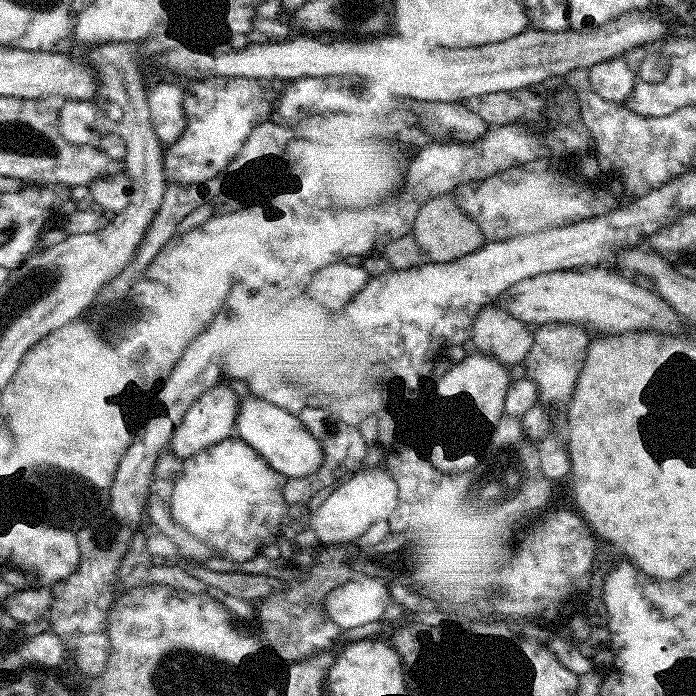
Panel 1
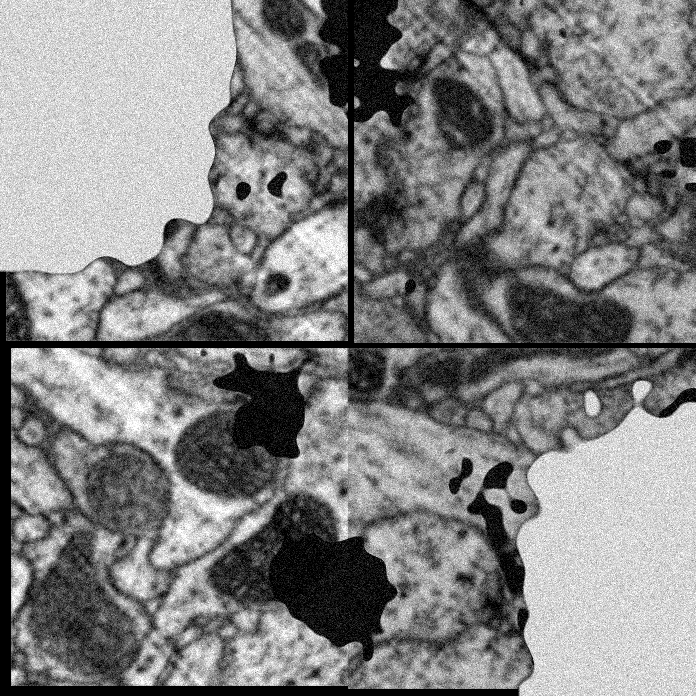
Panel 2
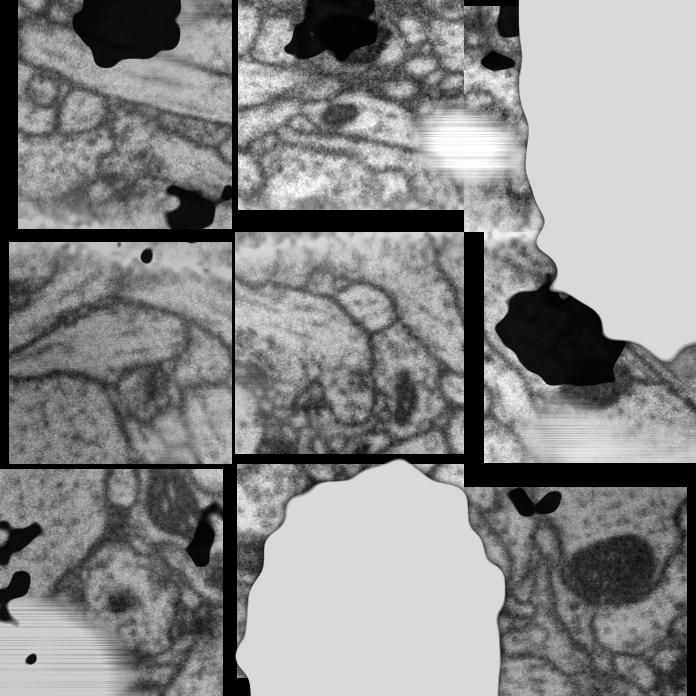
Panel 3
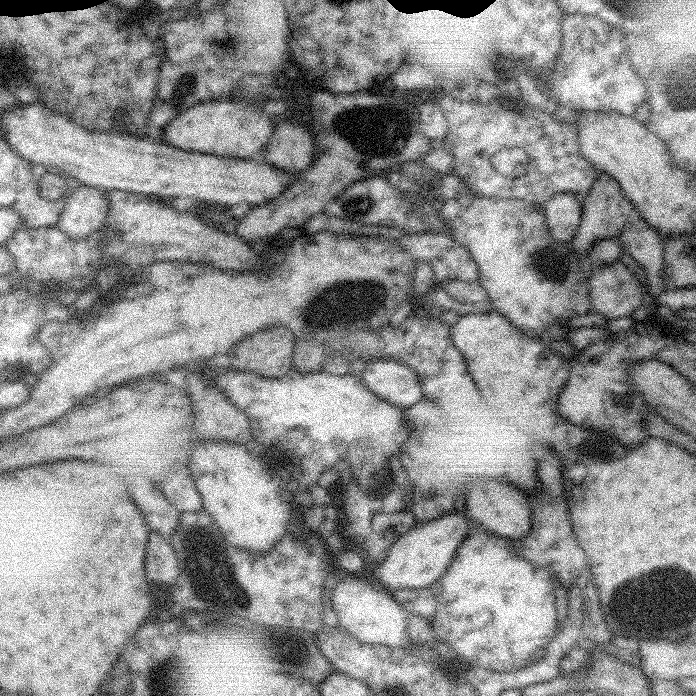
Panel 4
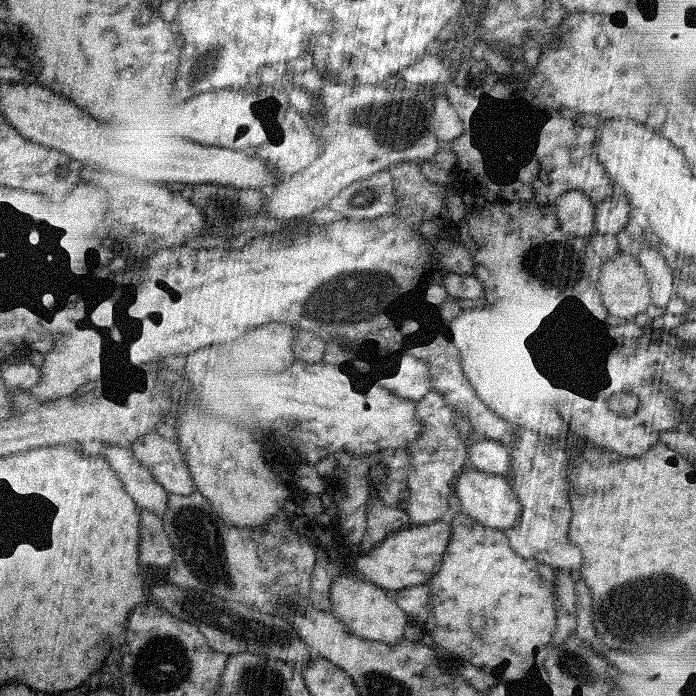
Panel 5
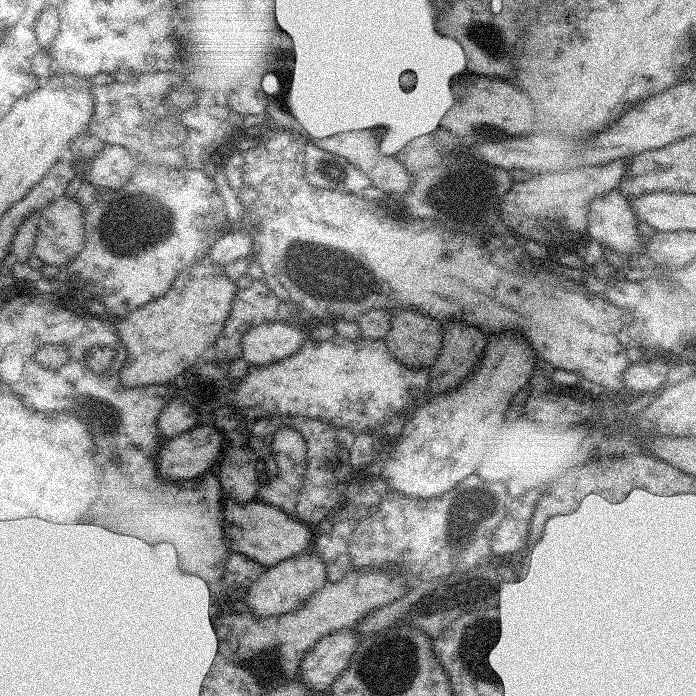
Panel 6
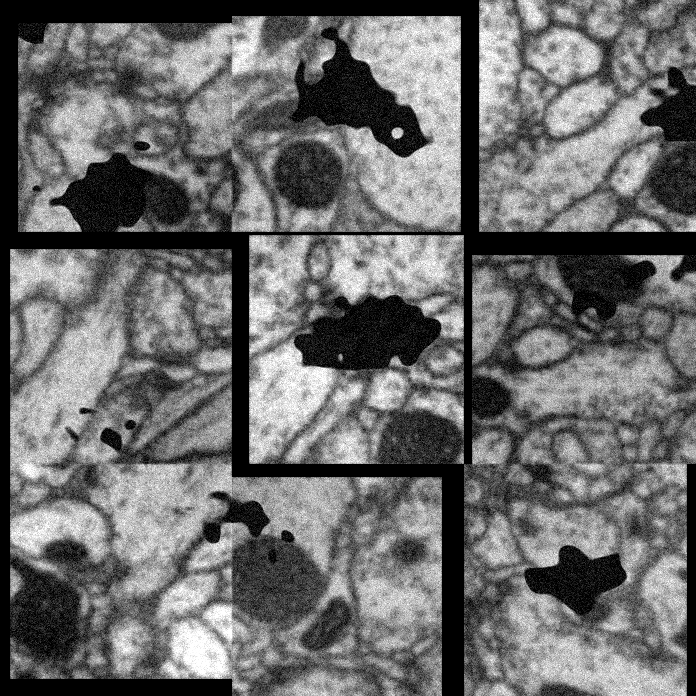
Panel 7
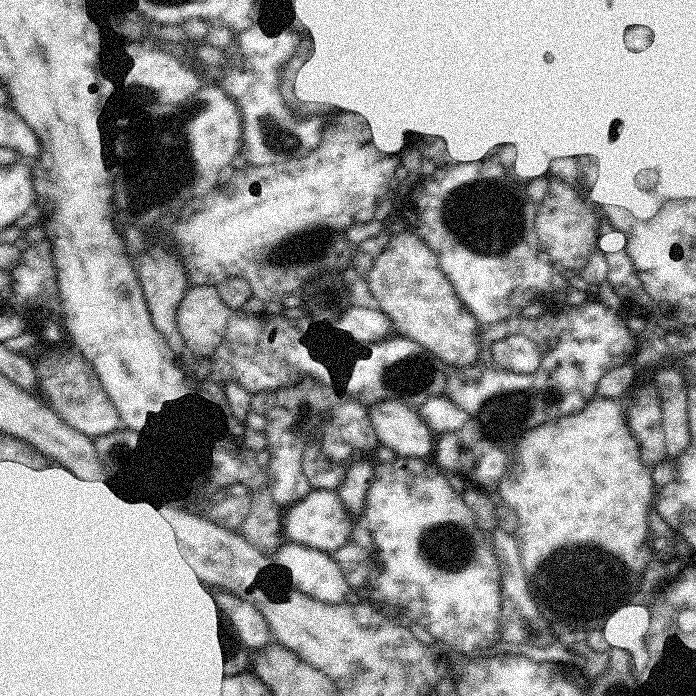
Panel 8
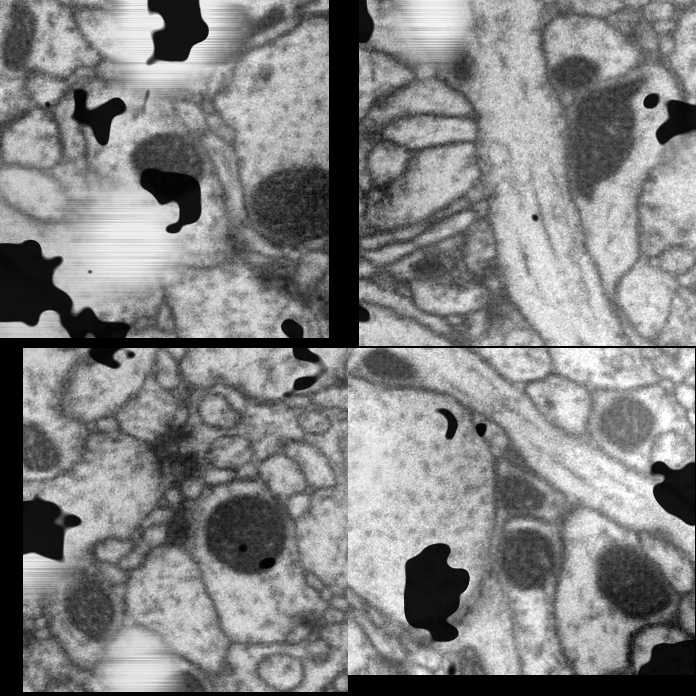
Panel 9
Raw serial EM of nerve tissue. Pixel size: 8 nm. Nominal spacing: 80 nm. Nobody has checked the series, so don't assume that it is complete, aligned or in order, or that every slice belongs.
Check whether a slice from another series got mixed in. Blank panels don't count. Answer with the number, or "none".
2

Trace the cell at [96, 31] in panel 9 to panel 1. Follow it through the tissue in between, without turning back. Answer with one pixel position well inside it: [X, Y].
[210, 420]

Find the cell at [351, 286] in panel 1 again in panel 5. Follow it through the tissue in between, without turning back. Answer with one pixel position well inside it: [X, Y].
[404, 375]

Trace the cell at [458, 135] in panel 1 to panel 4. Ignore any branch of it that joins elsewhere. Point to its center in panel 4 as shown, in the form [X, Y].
[358, 135]

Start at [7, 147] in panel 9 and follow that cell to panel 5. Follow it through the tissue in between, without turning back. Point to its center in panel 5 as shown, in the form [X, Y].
[411, 558]

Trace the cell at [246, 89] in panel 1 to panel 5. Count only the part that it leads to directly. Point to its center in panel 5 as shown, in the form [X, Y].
[548, 284]

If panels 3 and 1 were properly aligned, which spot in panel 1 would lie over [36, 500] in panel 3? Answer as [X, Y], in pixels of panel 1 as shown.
[644, 472]

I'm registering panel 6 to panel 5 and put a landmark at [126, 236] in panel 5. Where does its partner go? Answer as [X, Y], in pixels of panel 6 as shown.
[560, 229]

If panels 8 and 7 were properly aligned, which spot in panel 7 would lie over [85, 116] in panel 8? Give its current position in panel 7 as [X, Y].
[123, 576]

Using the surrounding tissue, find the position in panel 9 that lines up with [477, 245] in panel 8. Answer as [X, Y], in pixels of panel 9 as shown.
[241, 562]

